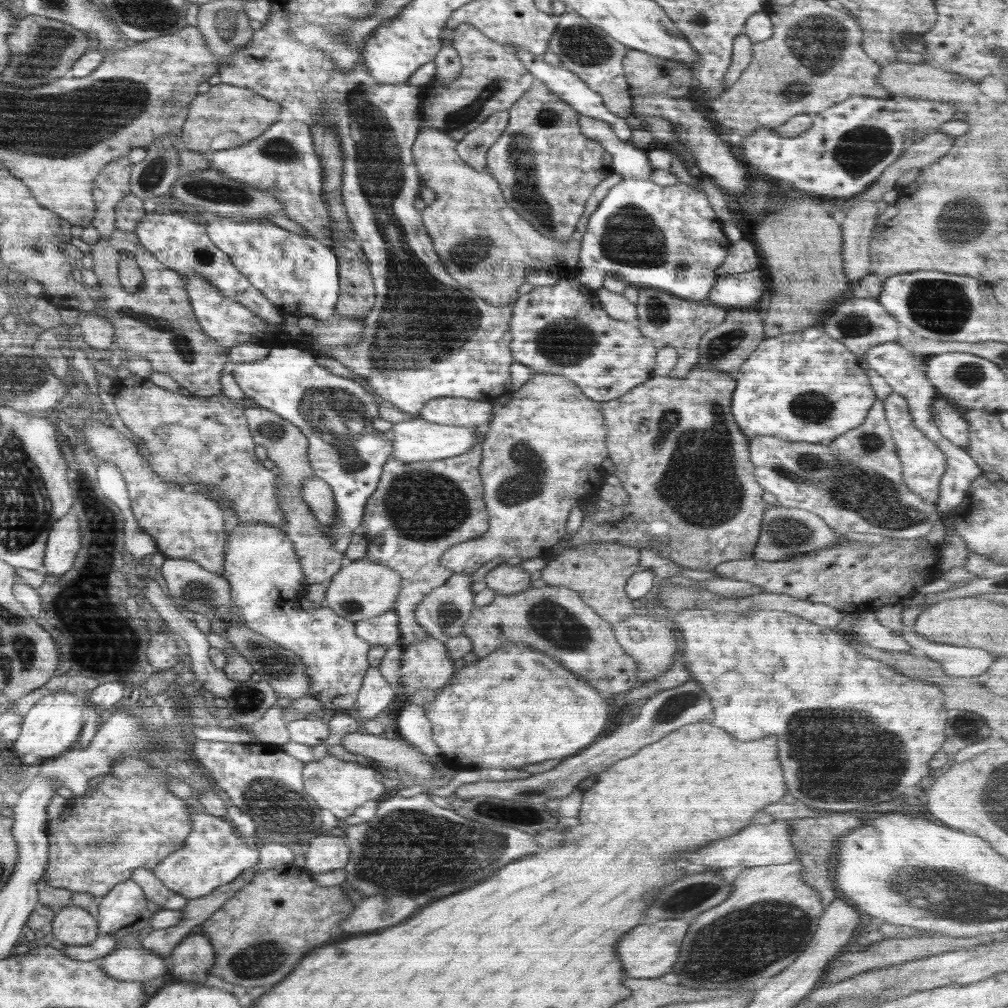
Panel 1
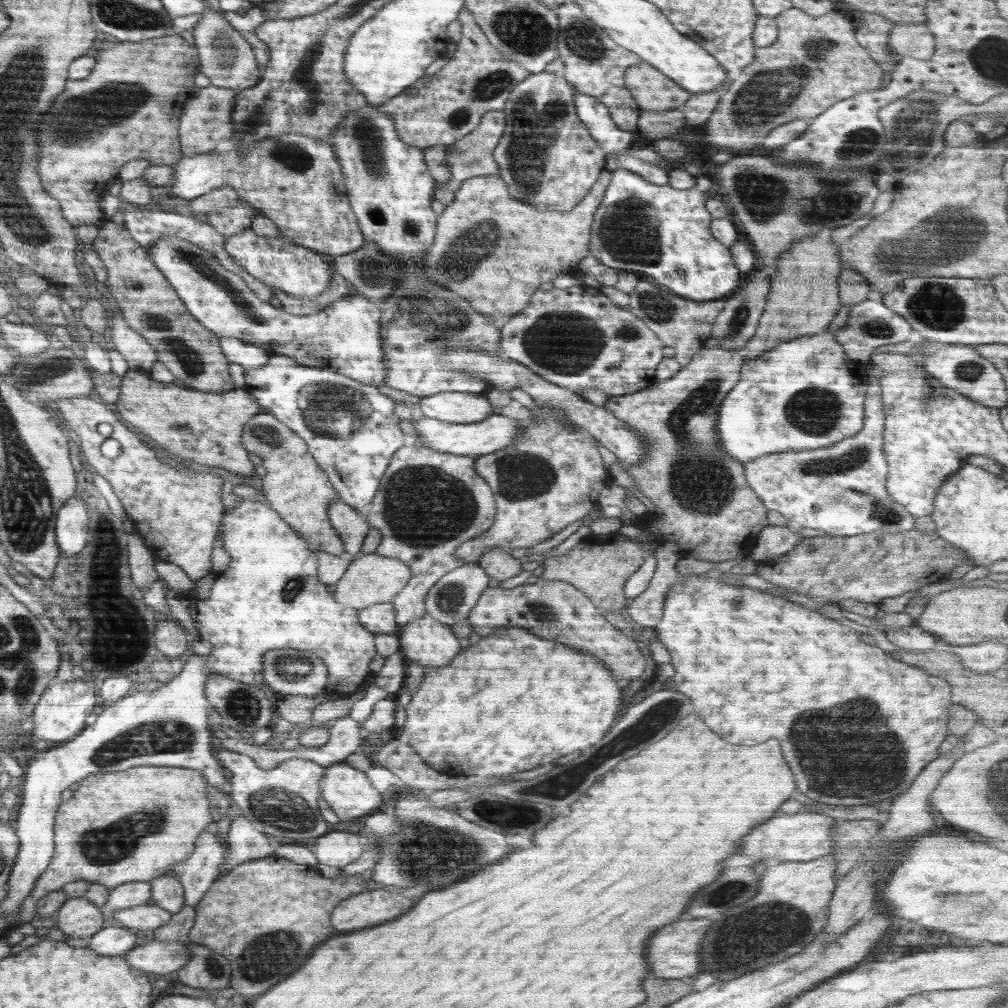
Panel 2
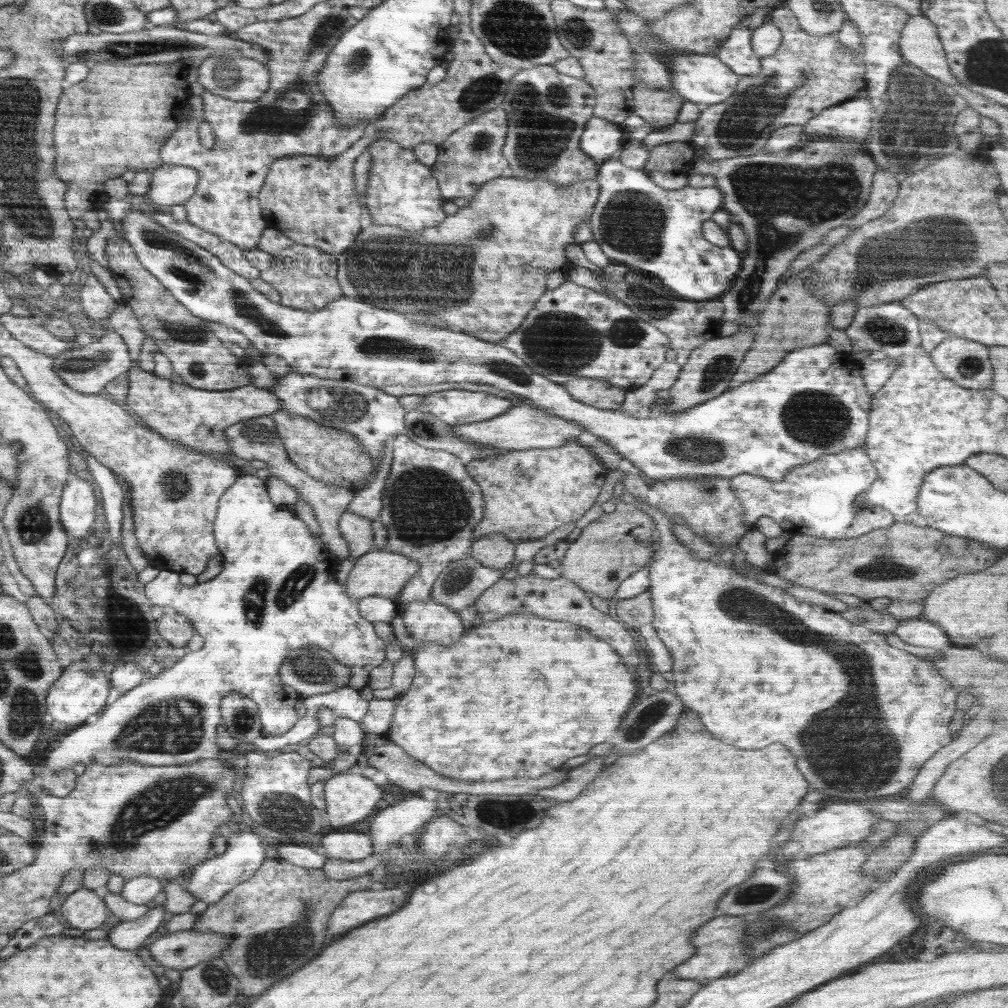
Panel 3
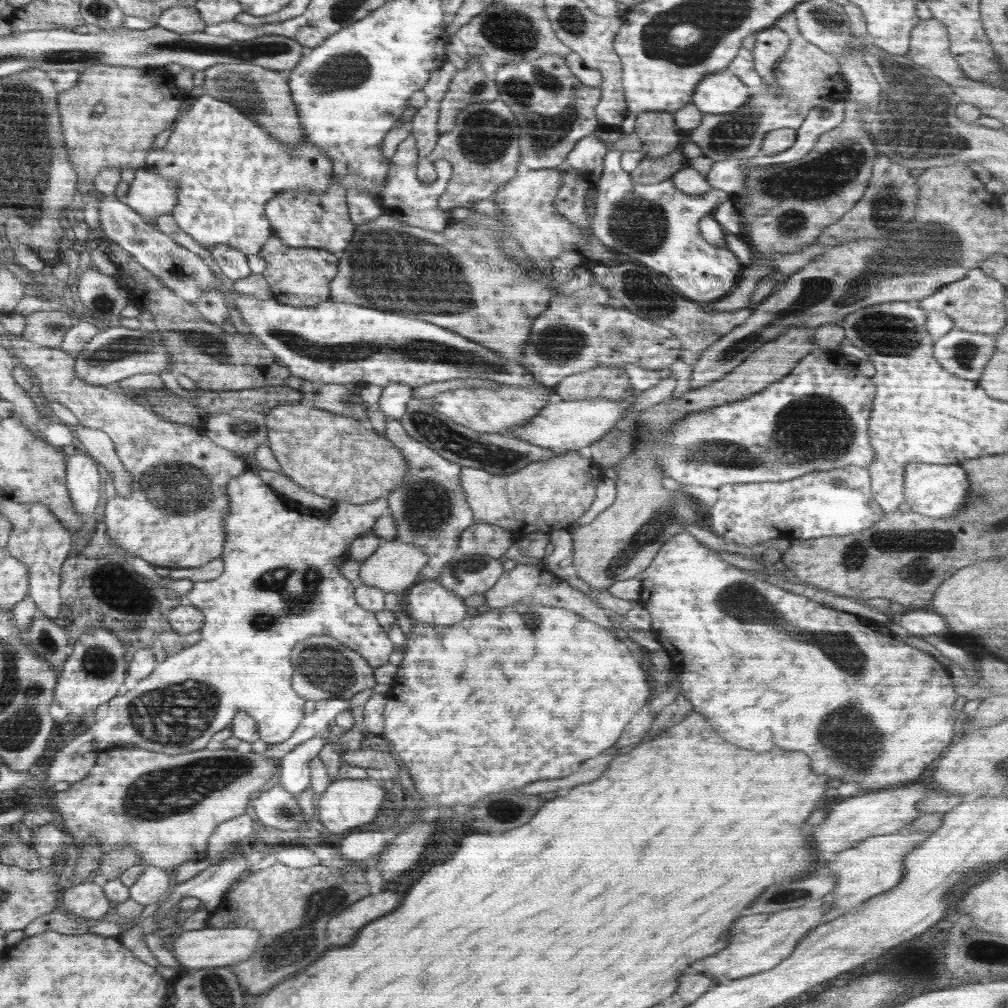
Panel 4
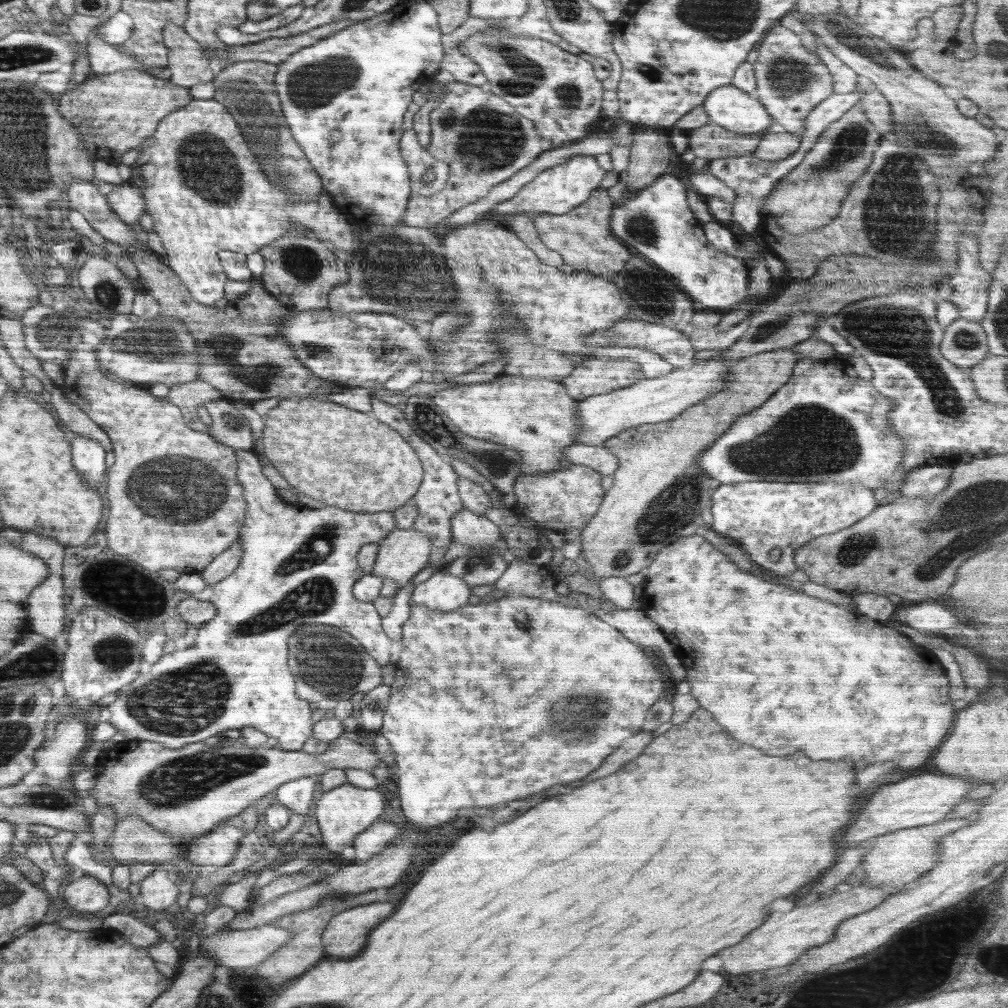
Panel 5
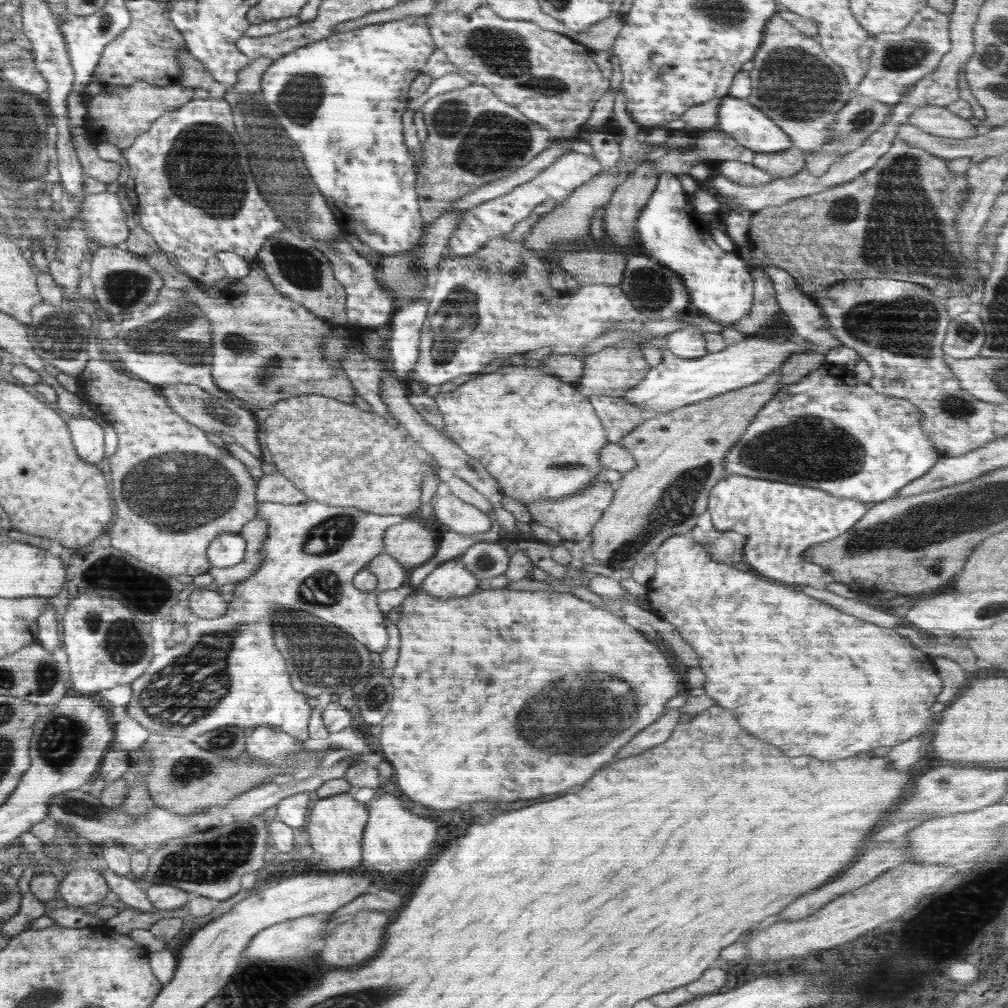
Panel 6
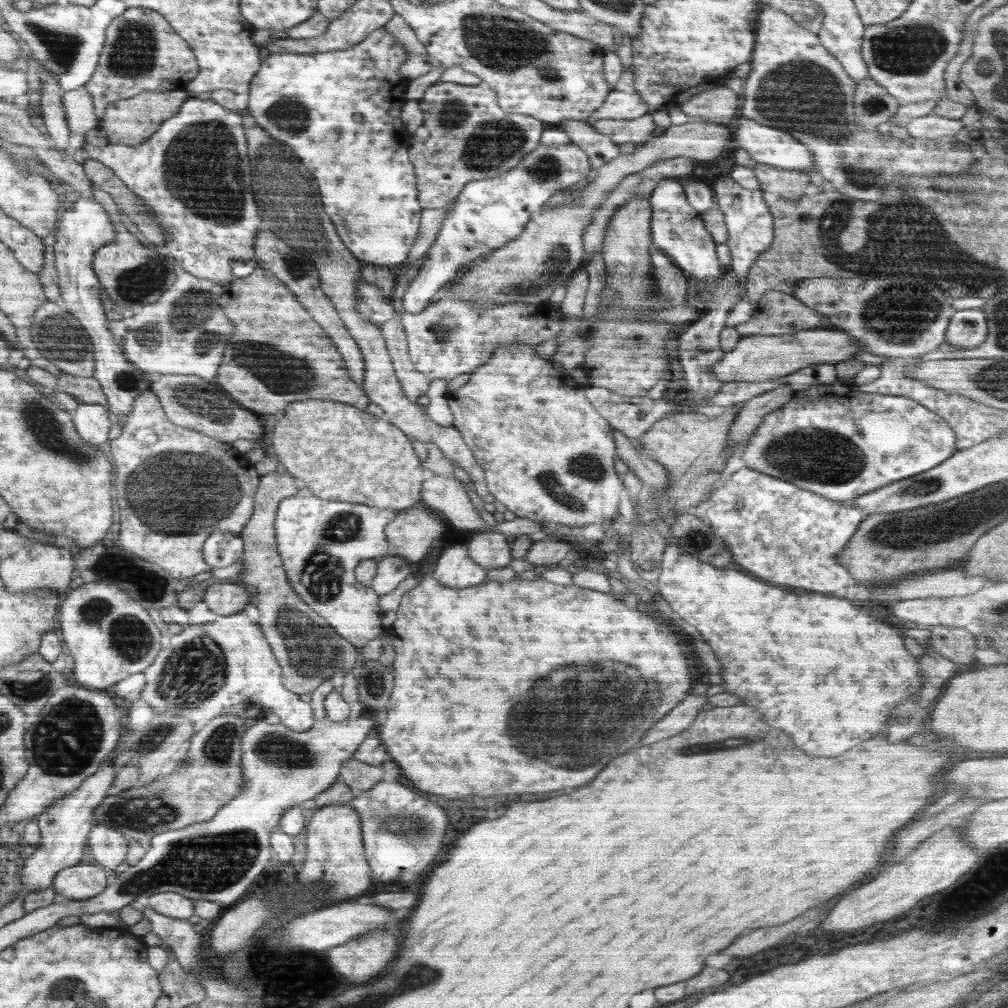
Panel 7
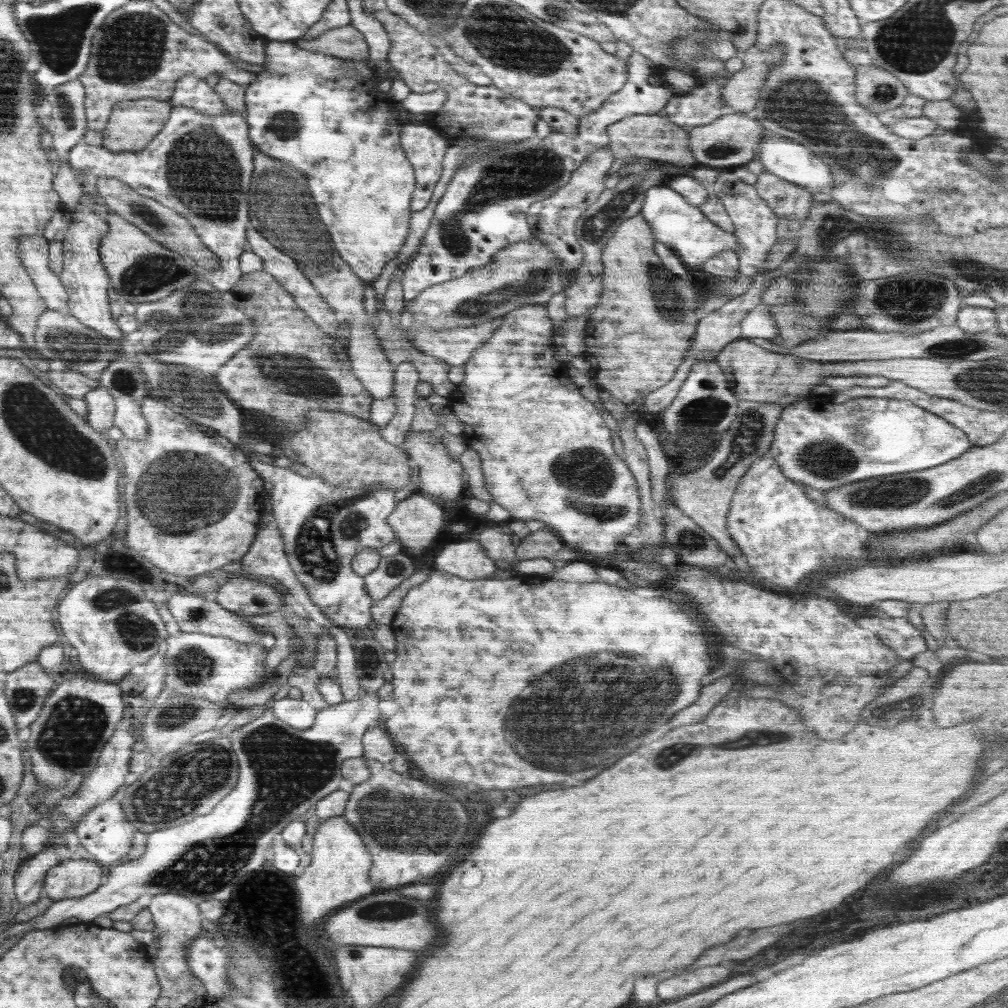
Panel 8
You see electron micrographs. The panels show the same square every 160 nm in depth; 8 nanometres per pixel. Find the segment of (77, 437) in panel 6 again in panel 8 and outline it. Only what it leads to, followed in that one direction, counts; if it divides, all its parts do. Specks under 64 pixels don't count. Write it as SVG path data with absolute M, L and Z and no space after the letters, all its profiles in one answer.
M103 386L91 390L83 399L88 408L85 420L92 428L98 432L107 432L114 426L115 402Z

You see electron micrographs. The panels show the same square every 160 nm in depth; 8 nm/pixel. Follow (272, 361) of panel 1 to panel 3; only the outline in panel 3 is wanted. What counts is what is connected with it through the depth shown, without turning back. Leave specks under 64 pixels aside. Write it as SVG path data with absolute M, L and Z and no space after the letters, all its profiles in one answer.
M291 371L285 375L277 375L277 382L267 388L281 402L280 410L305 416L327 426L338 428L346 432L352 432L355 439L363 444L364 451L370 452L372 460L378 460L375 464L376 473L372 473L365 487L369 486L378 473L380 457L385 444L391 443L397 434L405 432L404 417L406 410L402 408L399 400L392 394L387 394L382 389L357 383L351 379L329 379L314 375L300 374Z

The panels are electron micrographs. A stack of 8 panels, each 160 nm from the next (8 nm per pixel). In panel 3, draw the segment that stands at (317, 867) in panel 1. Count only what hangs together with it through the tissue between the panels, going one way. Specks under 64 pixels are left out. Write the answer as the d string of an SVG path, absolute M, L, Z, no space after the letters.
M332 832L318 838L325 848L327 858L362 860L373 854L371 838L360 832Z

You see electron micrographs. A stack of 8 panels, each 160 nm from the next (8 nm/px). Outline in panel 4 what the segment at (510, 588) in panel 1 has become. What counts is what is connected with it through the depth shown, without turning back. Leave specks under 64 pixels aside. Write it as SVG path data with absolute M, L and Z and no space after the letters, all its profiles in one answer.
M473 522L461 534L458 552L480 553L492 558L500 558L514 544L514 534L495 524Z

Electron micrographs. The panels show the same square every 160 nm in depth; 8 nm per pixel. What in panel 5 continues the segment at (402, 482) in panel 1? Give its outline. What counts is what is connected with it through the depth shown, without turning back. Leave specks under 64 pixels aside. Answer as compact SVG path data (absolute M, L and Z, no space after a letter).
M371 396L372 415L380 422L387 424L394 431L398 432L404 440L411 445L414 453L419 457L423 466L423 479L420 483L417 493L411 498L411 502L416 505L418 515L411 526L418 532L423 532L433 544L434 548L430 553L428 566L437 566L443 561L444 554L448 550L450 539L453 537L451 533L451 520L463 509L463 502L459 497L457 487L458 476L453 466L447 459L436 453L429 444L426 444L413 430L408 421L405 419L402 407L391 405L376 397Z

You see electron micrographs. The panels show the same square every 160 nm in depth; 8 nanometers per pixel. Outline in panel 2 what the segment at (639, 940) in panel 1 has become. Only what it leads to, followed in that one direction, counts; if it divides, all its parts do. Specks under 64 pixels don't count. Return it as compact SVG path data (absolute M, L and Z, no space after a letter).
M714 917L682 918L681 920L682 922L674 922L674 924L668 924L668 926L660 928L656 932L656 936L652 936L648 940L644 956L646 956L646 962L648 962L647 966L650 966L651 977L682 979L684 976L696 977L699 973L702 973L699 950L700 946L702 946L702 939L708 932Z

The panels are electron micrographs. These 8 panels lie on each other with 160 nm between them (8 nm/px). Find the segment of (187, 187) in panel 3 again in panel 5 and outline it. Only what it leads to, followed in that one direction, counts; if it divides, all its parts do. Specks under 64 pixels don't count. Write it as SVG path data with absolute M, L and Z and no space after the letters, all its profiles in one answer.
M120 185L106 196L108 206L118 214L124 224L134 225L146 212L146 200L136 186Z

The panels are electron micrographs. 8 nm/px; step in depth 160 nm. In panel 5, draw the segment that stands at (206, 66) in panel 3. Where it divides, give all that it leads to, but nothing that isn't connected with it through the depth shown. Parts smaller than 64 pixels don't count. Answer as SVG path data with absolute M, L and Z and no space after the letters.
M261 60L242 61L223 68L211 80L215 88L213 99L223 104L234 117L246 144L256 154L262 168L268 172L266 178L270 184L282 186L290 204L314 202L316 196L323 191L320 176L312 170L310 161L293 137L283 115L275 87L278 69L278 65Z

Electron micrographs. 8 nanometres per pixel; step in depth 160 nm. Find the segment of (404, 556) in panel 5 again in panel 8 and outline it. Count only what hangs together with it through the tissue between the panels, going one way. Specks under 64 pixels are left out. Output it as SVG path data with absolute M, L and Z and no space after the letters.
M413 492L397 503L387 523L400 540L403 552L420 555L442 531L446 523L444 514L445 510L434 496Z

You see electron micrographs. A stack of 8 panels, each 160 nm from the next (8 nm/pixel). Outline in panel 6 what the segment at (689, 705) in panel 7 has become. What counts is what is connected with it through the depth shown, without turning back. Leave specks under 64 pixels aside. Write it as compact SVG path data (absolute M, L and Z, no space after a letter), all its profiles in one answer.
M679 708L664 711L660 719L644 728L644 731L635 734L629 744L625 744L620 748L614 755L614 760L636 756L662 744L670 736L670 733L675 730L675 727L679 725L681 715Z

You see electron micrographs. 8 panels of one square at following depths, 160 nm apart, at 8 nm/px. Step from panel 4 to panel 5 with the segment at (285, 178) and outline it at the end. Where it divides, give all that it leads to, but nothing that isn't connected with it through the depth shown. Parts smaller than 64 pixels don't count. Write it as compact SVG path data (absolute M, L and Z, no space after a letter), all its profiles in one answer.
M213 98L208 99L192 99L186 106L179 108L176 112L172 112L170 116L166 116L164 120L160 121L158 124L158 130L156 130L156 136L152 136L152 140L145 140L140 146L142 148L142 153L138 160L131 164L131 176L129 185L136 186L140 190L140 194L144 196L146 200L146 214L152 217L154 222L154 229L160 238L160 241L166 249L166 263L169 267L178 275L178 278L182 281L184 286L187 286L189 293L192 298L204 304L206 306L214 306L220 298L224 296L224 283L226 282L226 276L224 269L222 268L219 257L217 256L221 251L231 251L236 253L242 253L246 256L258 253L260 248L271 244L274 240L281 238L287 234L287 230L290 227L308 227L314 234L314 239L319 240L322 244L325 244L330 250L340 250L346 254L346 260L352 259L352 252L358 248L357 240L355 237L355 231L351 229L348 222L344 218L344 214L340 214L334 204L332 204L332 196L326 191L320 192L316 196L314 202L302 202L302 204L290 204L286 200L286 192L282 186L274 186L268 182L262 166L258 164L258 158L254 156L254 153L250 150L249 146L246 144L245 138L234 120L234 117L228 112L228 109L220 104L217 100Z

